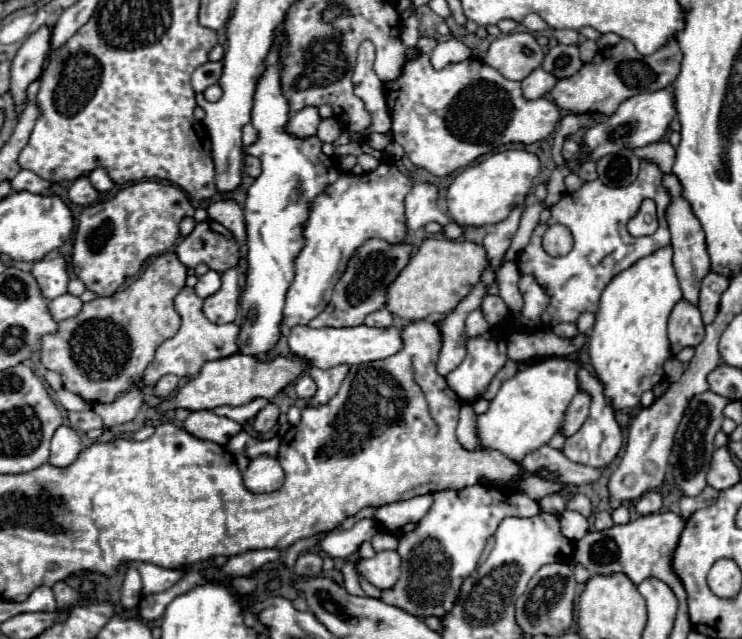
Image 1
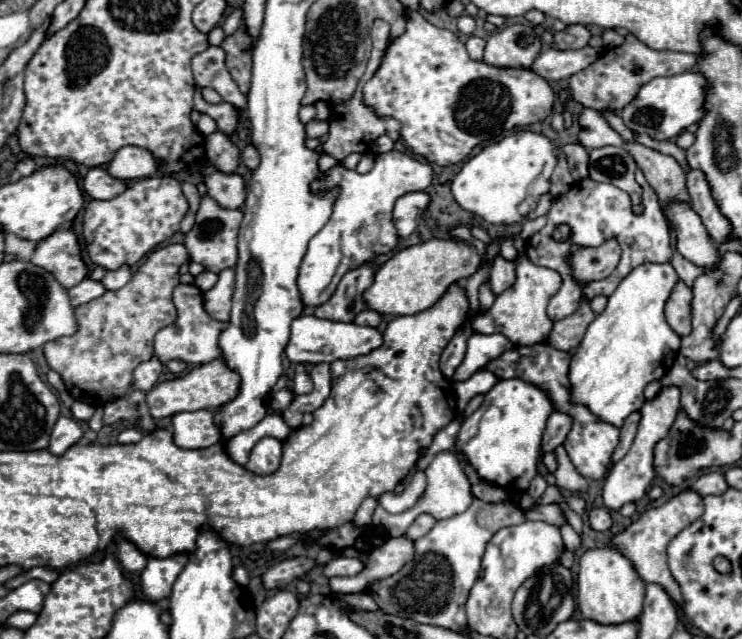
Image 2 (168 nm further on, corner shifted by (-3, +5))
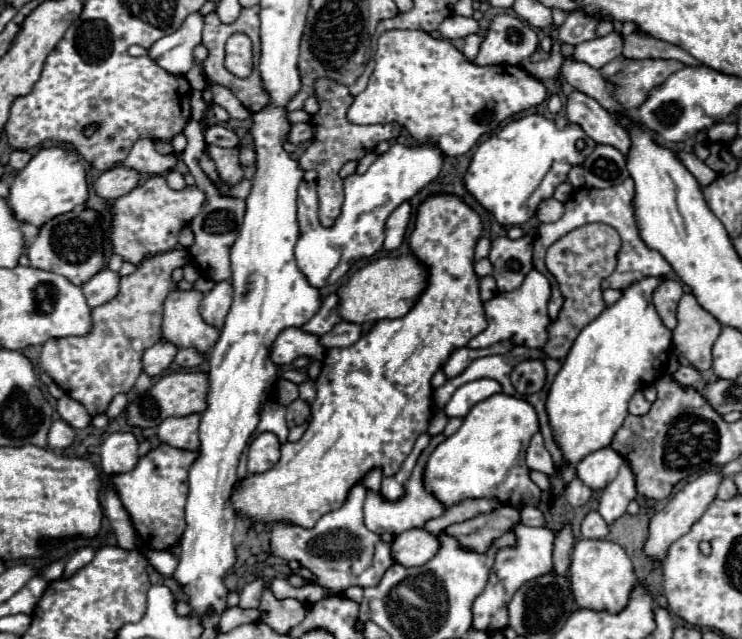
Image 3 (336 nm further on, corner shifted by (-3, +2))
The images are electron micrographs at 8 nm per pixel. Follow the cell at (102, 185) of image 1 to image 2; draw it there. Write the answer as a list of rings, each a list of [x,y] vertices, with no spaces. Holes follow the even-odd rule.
[[[125,146],[117,150],[115,158],[107,166],[107,172],[121,180],[135,180],[147,178],[159,172],[159,160],[145,148]]]

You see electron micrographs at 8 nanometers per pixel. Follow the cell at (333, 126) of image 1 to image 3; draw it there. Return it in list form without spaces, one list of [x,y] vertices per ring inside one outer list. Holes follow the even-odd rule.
[[[301,123],[301,125],[293,125],[293,129],[289,133],[289,141],[303,143],[303,141],[311,141],[313,135],[315,135],[315,129],[311,127],[311,123]]]

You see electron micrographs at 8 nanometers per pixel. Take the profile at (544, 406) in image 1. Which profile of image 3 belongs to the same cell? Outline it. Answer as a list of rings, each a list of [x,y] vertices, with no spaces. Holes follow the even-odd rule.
[[[505,393],[491,395],[477,403],[465,417],[457,433],[447,437],[429,457],[425,469],[425,487],[451,507],[467,497],[495,497],[503,505],[537,505],[541,489],[531,481],[525,463],[525,451],[531,437],[539,431],[537,411],[525,399]]]

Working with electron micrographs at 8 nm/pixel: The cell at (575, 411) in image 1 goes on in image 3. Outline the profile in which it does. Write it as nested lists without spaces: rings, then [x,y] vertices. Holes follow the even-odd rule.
[[[541,433],[533,435],[533,439],[531,439],[531,445],[527,449],[527,467],[531,471],[541,471],[547,477],[553,477],[557,471],[553,459],[551,459],[551,453],[545,449]]]

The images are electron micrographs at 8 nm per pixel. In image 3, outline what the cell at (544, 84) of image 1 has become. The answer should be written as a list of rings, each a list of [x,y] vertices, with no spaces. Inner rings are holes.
[[[609,33],[607,37],[599,37],[599,39],[579,43],[575,47],[575,51],[571,53],[571,59],[587,63],[593,69],[601,69],[605,63],[609,63],[621,55],[621,47],[623,47],[621,35]]]

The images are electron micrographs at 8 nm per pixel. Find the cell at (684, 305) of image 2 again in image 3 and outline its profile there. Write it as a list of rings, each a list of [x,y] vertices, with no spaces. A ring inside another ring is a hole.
[[[665,279],[653,293],[653,303],[657,307],[657,313],[665,327],[675,329],[677,327],[677,305],[683,295],[683,287],[679,281]]]

